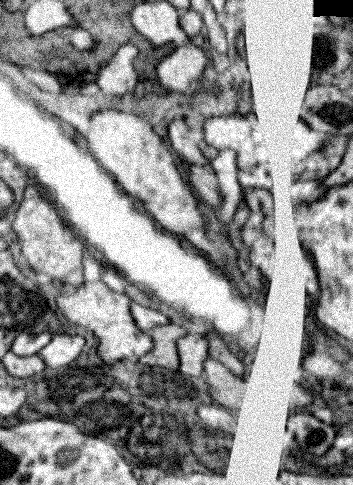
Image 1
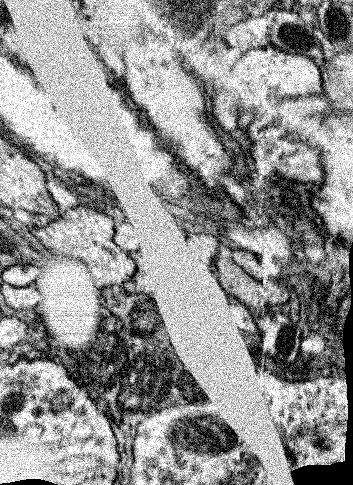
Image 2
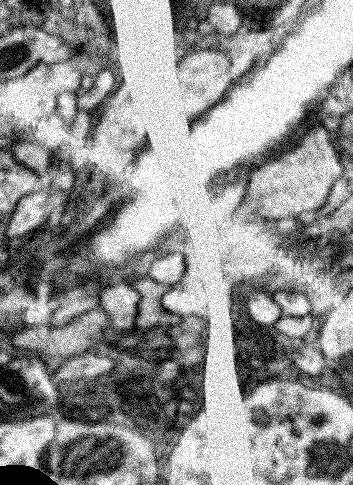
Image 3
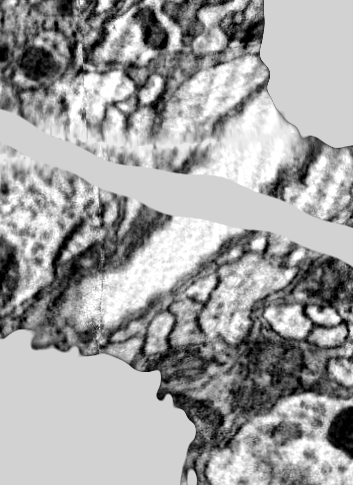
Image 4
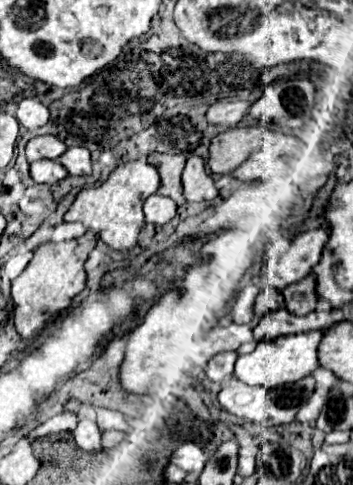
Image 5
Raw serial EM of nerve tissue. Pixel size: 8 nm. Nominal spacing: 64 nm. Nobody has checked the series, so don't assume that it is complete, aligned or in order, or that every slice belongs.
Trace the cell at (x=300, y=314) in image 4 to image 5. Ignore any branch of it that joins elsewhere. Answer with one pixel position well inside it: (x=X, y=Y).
(x=75, y=159)

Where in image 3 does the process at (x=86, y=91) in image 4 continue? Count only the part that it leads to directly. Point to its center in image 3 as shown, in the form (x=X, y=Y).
(x=37, y=93)

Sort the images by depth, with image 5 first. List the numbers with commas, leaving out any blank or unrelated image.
5, 2, 3, 1, 4

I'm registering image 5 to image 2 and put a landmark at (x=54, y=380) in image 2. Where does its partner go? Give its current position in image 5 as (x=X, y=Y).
(x=82, y=71)

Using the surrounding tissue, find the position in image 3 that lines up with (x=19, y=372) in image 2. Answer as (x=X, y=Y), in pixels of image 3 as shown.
(x=302, y=397)

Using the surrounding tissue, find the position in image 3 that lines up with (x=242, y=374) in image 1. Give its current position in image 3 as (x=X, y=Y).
(x=52, y=319)

